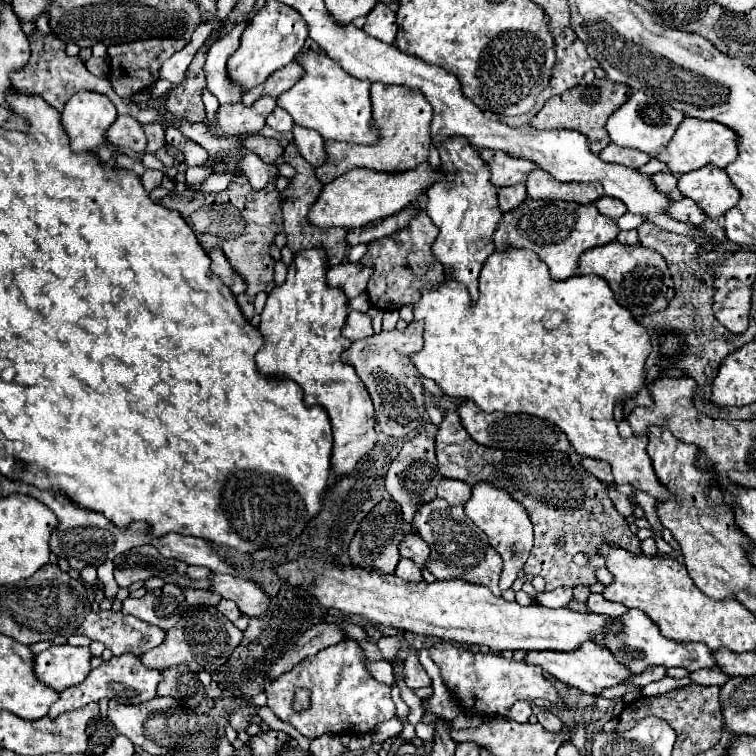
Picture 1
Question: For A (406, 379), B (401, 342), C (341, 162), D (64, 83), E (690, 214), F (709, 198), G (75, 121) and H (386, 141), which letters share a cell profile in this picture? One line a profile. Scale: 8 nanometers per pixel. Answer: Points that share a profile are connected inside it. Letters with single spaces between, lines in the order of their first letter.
A B
C H
D
E
F
G

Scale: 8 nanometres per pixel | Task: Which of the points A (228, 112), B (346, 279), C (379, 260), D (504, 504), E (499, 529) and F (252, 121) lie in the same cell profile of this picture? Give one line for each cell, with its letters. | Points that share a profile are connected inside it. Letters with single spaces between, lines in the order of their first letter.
A F
B
C
D E

